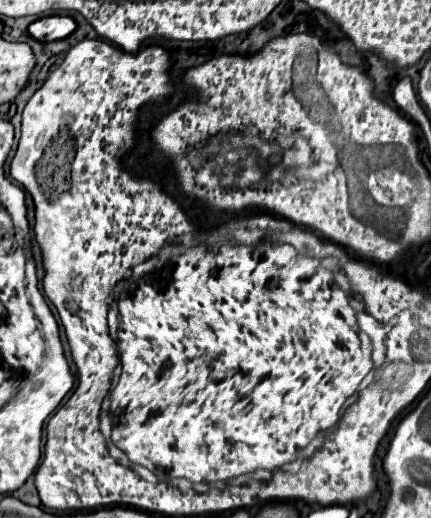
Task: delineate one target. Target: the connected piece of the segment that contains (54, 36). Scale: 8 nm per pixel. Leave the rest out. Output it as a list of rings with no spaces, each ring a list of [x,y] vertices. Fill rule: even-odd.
[[[45,16],[35,20],[27,32],[31,38],[39,42],[53,42],[63,40],[63,36],[69,36],[75,30],[75,22],[69,16]]]

